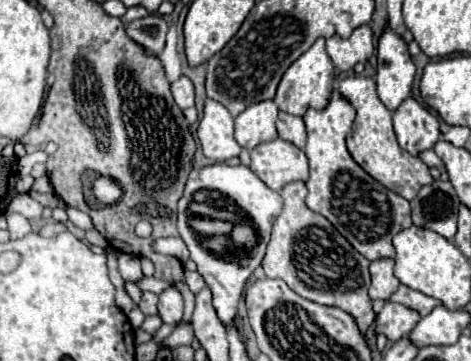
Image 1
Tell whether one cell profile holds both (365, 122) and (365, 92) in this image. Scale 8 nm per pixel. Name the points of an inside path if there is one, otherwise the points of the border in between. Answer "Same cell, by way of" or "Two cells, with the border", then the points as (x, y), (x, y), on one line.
Same cell, by way of (365, 109), (370, 97)

